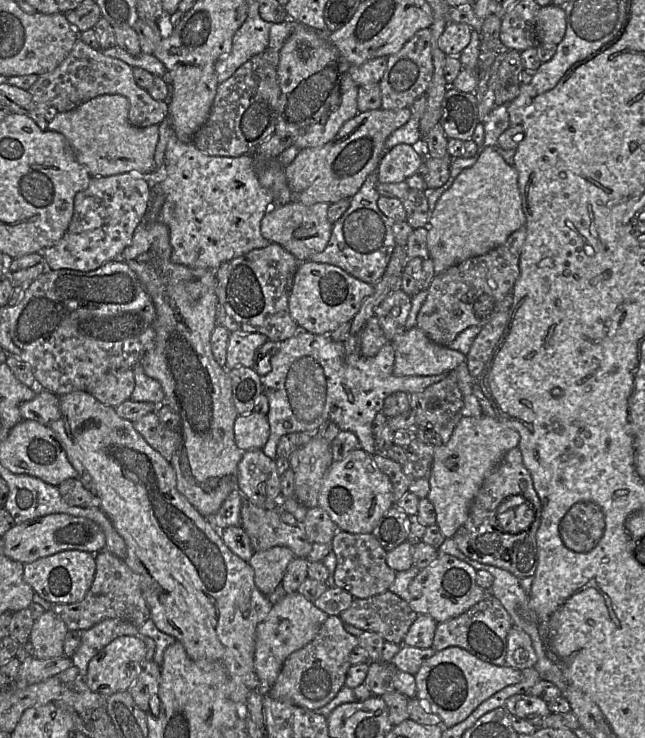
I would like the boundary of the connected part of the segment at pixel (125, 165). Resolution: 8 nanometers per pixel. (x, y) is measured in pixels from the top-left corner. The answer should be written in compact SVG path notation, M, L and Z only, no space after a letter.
M101 95L73 110L58 113L48 130L61 133L68 141L74 157L91 177L136 173L155 181L153 158L159 136L159 125L140 128L128 120L129 100L122 95Z

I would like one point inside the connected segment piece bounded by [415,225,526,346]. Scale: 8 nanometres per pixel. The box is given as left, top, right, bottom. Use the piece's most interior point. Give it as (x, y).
(470, 293)

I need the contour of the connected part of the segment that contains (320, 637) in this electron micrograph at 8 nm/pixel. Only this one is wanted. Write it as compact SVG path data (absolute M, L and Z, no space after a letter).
M339 615L329 616L316 637L285 660L268 695L312 711L322 708L345 686L347 672L352 666L349 657L357 646L358 638L346 632Z

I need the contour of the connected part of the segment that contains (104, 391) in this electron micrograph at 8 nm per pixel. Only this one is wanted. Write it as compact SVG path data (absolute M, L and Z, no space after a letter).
M125 369L109 373L103 380L97 381L90 394L101 403L116 408L130 400L134 388L133 369Z

